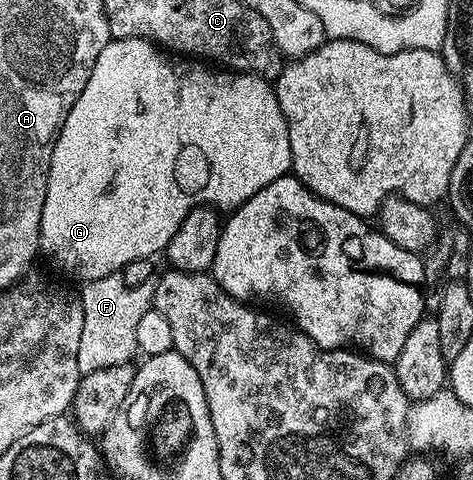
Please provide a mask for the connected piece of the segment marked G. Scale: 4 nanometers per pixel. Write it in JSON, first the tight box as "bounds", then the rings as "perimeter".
{"bounds":[41,36,292,281],"perimeter":[[[129,36],[126,40],[110,39],[109,44],[103,46],[103,54],[99,54],[91,70],[91,78],[87,78],[87,86],[83,86],[83,94],[79,94],[75,106],[71,106],[51,154],[47,198],[43,198],[41,252],[49,255],[63,271],[78,276],[78,281],[107,278],[120,273],[127,262],[148,260],[156,257],[156,252],[157,255],[164,253],[167,242],[171,242],[171,234],[179,230],[179,222],[187,218],[192,208],[208,206],[218,210],[236,210],[255,194],[259,194],[263,186],[271,186],[271,182],[280,176],[290,175],[292,166],[289,127],[279,106],[274,85],[266,77],[257,76],[253,72],[218,70],[193,58],[178,58],[149,40],[140,40],[134,36]]]}

